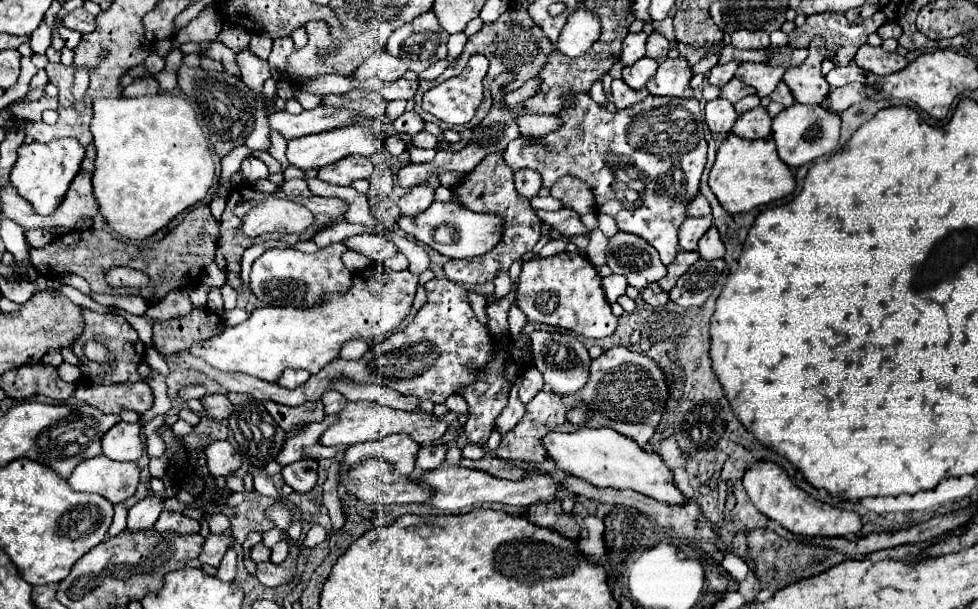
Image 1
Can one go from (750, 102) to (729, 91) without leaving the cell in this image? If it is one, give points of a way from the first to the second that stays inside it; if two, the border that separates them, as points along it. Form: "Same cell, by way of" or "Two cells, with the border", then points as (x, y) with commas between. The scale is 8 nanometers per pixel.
Two cells, with the border (734, 105), (738, 101), (741, 101), (743, 98), (745, 98), (745, 96), (755, 94)

